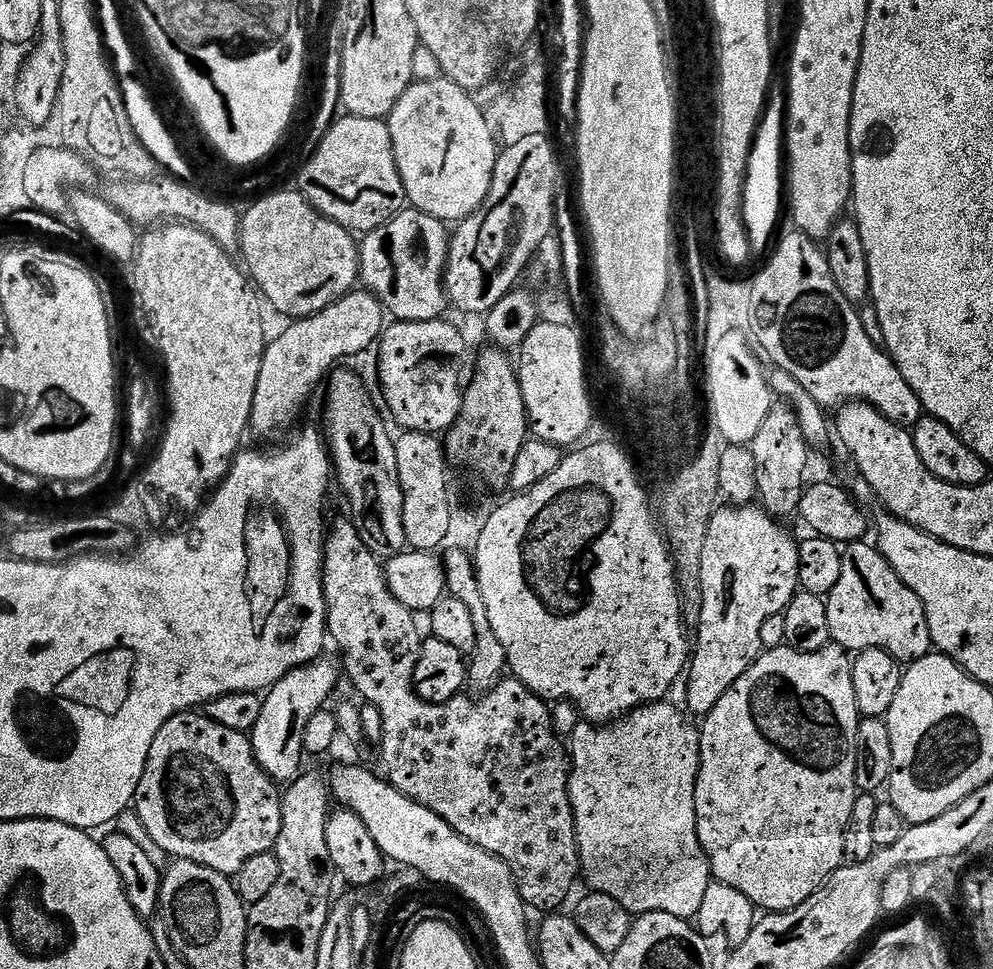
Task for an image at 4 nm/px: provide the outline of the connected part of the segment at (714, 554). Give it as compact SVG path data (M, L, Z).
M724 506L712 515L712 521L710 522L708 533L706 534L706 546L702 546L702 566L700 567L701 605L698 609L700 629L697 630L696 636L694 632L694 651L690 656L690 676L692 672L692 681L688 684L689 709L687 708L687 711L691 713L693 717L703 718L707 716L709 712L712 712L714 706L718 706L722 694L726 694L726 690L730 690L730 686L734 686L734 682L738 682L738 678L742 678L746 674L746 670L750 670L750 666L766 648L766 643L764 644L764 623L766 623L771 616L779 617L791 600L796 597L797 591L800 588L800 544L784 527L785 525L783 523L777 522L760 506Z

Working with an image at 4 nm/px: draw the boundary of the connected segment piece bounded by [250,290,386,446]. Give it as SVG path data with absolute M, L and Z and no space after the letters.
M353 290L326 310L289 324L292 325L273 344L271 341L265 347L258 390L254 390L250 432L260 440L269 440L272 446L279 445L285 439L283 436L299 422L312 391L325 383L339 360L366 351L384 335L386 309L371 292Z

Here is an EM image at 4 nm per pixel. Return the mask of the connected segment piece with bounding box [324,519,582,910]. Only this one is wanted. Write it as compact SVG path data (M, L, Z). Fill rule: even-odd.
M347 519L340 520L336 525L331 525L324 542L324 597L328 607L328 636L336 639L336 644L340 647L340 652L344 655L343 671L352 679L352 684L358 691L364 695L362 698L364 704L372 704L378 714L382 714L382 730L384 739L382 749L384 748L384 768L386 779L406 798L426 806L426 810L434 810L438 818L442 818L454 829L462 838L466 838L474 846L494 854L500 860L503 860L514 873L517 888L520 889L520 897L524 899L525 905L532 908L548 908L544 910L556 910L560 903L572 892L572 887L576 884L576 876L581 875L580 851L576 841L576 819L572 813L572 803L568 797L568 778L570 775L570 752L567 747L560 745L560 740L556 737L556 728L552 725L552 712L544 697L537 696L531 692L522 681L515 678L505 678L500 683L494 685L492 689L483 693L479 698L473 698L468 694L461 694L446 701L445 704L426 704L421 701L420 695L411 687L406 686L400 680L392 680L392 664L404 664L408 660L408 624L410 613L394 594L390 594L390 586L384 577L384 570L381 561L368 549L366 542L358 534L355 523Z

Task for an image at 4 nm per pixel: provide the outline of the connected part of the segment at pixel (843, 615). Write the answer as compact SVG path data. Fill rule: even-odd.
M853 542L843 549L842 578L838 578L838 586L828 593L826 603L831 643L839 644L849 653L877 648L886 650L896 660L911 662L933 651L926 610L918 594L898 578L880 549L871 543Z

